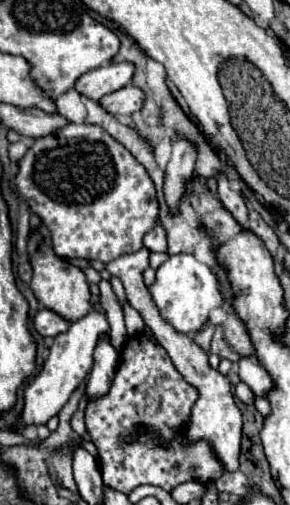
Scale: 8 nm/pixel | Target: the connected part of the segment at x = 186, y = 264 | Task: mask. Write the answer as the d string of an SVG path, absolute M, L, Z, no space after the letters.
M171 255L159 269L155 283L149 287L149 295L155 301L161 317L183 335L195 333L207 321L211 309L221 307L219 281L205 263L199 263L193 255Z

